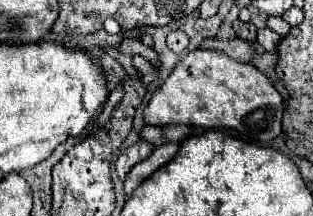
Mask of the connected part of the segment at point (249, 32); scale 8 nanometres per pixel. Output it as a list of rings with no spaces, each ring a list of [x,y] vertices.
[[[233,21],[233,29],[235,29],[235,33],[237,33],[237,37],[239,39],[245,39],[245,41],[251,41],[251,39],[255,39],[255,33],[257,33],[257,29],[255,29],[255,25],[249,21],[249,23],[243,23],[243,21]]]

